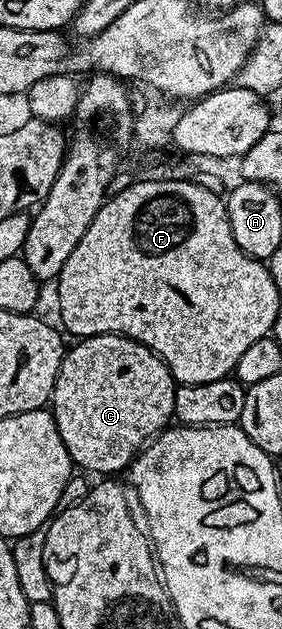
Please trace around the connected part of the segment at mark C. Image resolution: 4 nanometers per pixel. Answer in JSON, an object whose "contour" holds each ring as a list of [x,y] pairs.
{"contour":[[[106,332],[103,336],[87,336],[79,339],[74,349],[67,351],[62,357],[62,365],[58,371],[58,377],[54,383],[54,395],[52,397],[52,411],[54,421],[60,430],[60,438],[64,438],[64,446],[68,450],[71,461],[75,465],[78,464],[83,473],[90,472],[106,472],[102,474],[118,474],[121,470],[129,469],[130,463],[134,461],[135,456],[171,423],[174,414],[174,390],[176,381],[173,374],[168,370],[168,366],[159,358],[152,350],[148,350],[148,346],[144,346],[140,342],[136,342],[127,336],[115,336],[112,332]]]}

